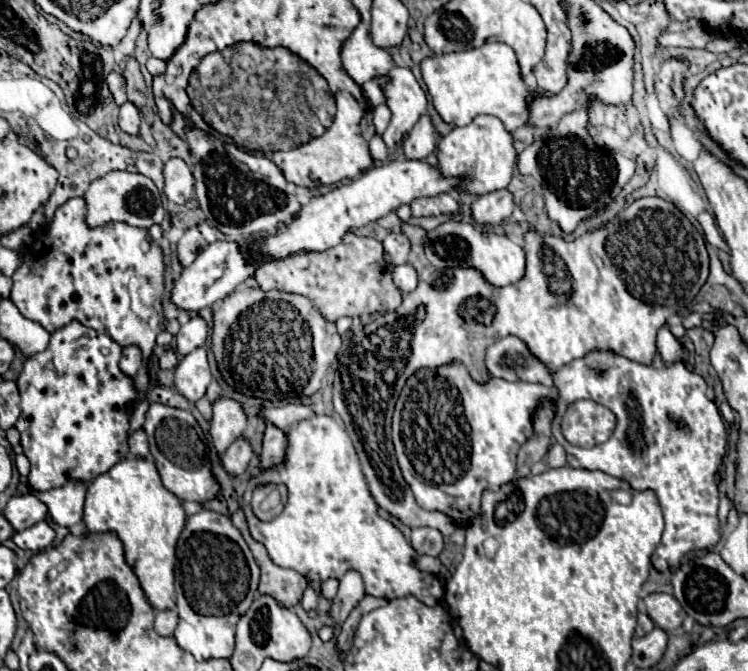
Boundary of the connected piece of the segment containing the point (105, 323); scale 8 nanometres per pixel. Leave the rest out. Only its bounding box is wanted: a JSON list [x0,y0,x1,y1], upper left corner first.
[10,197,164,395]

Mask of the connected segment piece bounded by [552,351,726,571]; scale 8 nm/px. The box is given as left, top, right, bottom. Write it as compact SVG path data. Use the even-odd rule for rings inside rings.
M590 351L560 367L552 377L560 393L552 435L564 445L568 465L578 469L600 469L628 481L634 489L652 489L658 495L666 527L652 555L652 565L658 571L674 569L688 551L714 549L722 537L722 525L716 515L720 503L716 473L724 457L726 429L716 403L706 397L706 381L698 373L686 369L684 361L670 363L664 369L652 369L612 351ZM578 399L592 399L612 407L618 425L606 443L584 449L572 447L562 437L560 419L566 407ZM670 413L682 417L686 427L674 425Z

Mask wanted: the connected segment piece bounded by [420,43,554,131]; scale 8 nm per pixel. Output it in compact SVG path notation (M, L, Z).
M486 43L462 53L448 53L442 57L434 55L424 59L420 69L436 111L450 125L468 125L476 115L494 115L508 131L516 131L528 123L528 107L534 95L554 95L540 89L530 91L520 75L516 53L506 43Z

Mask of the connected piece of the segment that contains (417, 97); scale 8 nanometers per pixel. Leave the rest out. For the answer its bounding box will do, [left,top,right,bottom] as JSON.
[382,67,426,149]

